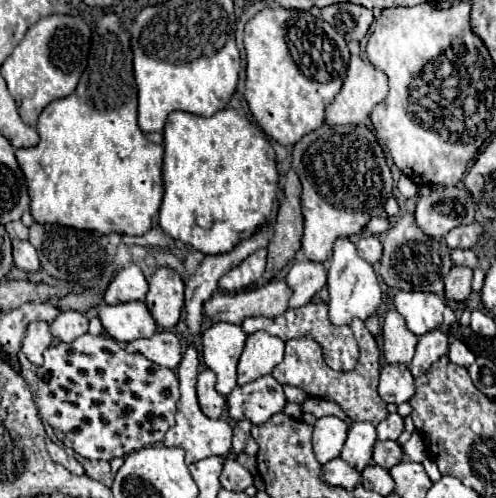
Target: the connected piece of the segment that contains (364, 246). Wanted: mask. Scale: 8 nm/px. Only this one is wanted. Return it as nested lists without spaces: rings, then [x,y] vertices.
[[[367,235],[367,237],[361,237],[359,243],[357,243],[357,251],[359,255],[369,261],[369,263],[377,263],[381,259],[381,251],[383,251],[383,245],[379,241],[379,237],[375,235]]]

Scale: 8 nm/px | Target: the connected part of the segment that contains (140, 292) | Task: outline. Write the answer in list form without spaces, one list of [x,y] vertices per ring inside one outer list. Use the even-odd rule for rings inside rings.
[[[129,263],[113,277],[103,299],[109,305],[117,305],[127,301],[143,301],[145,295],[147,295],[147,279],[135,263]]]

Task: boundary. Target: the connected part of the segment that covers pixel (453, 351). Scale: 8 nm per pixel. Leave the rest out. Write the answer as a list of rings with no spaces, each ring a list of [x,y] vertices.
[[[453,341],[451,347],[449,347],[449,359],[455,363],[455,365],[461,365],[461,367],[469,367],[471,363],[475,363],[475,355],[467,349],[465,343],[461,341]]]

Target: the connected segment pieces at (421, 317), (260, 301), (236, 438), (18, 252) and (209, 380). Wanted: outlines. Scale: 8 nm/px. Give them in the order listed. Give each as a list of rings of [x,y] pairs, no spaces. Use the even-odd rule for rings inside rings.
[[[397,291],[393,297],[393,305],[399,315],[405,319],[407,329],[417,337],[439,329],[443,323],[445,303],[435,293],[405,293]]]
[[[275,281],[243,293],[217,293],[203,303],[203,315],[213,323],[227,321],[241,325],[245,317],[277,317],[285,313],[289,299],[289,285],[285,281]]]
[[[243,419],[243,421],[239,421],[239,423],[235,425],[235,429],[233,429],[233,453],[235,453],[235,455],[243,453],[245,443],[247,443],[249,437],[251,437],[251,423],[249,423],[247,419]]]
[[[13,239],[13,265],[21,271],[27,271],[27,273],[39,271],[37,251],[33,251],[33,245],[29,241]]]
[[[205,369],[197,377],[197,399],[199,407],[207,417],[221,417],[225,411],[225,397],[215,389],[215,373]]]

